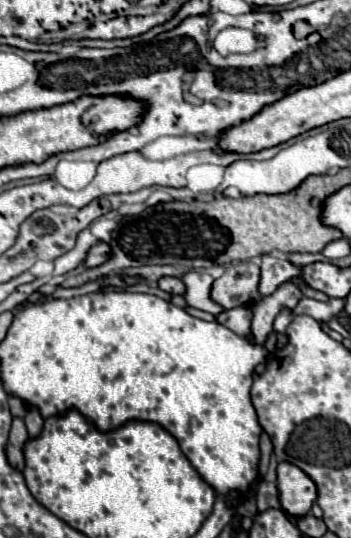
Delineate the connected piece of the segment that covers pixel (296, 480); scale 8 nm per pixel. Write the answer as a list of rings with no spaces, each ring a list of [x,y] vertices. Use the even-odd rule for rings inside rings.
[[[290,462],[278,464],[278,490],[282,508],[294,518],[308,514],[318,496],[314,480]]]

